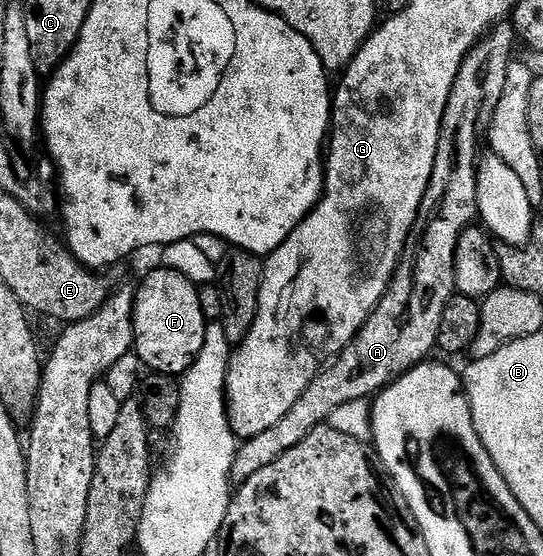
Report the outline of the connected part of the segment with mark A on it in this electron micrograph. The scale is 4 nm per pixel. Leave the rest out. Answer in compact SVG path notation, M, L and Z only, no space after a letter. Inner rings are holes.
M498 24L478 42L477 47L465 57L459 68L459 76L455 76L455 84L451 88L451 96L447 100L447 108L443 112L443 124L439 132L439 148L435 156L435 168L431 168L431 180L427 192L423 196L423 204L417 213L417 222L409 234L409 242L405 245L405 253L401 255L401 264L397 274L389 285L389 290L383 300L375 308L375 312L363 324L360 332L353 337L352 344L337 355L318 373L317 377L295 400L291 412L279 420L267 432L259 432L259 436L244 439L237 447L234 456L232 481L240 484L251 480L259 468L267 468L283 452L295 448L317 426L328 423L331 412L343 404L351 404L351 400L372 399L374 395L396 382L413 366L420 366L430 357L429 353L437 350L439 324L443 320L443 312L453 299L457 285L455 284L455 254L459 238L466 228L478 221L477 212L477 164L483 150L483 131L491 124L495 116L495 108L499 108L499 100L503 96L503 88L507 85L507 72L511 65L515 31L512 25Z

